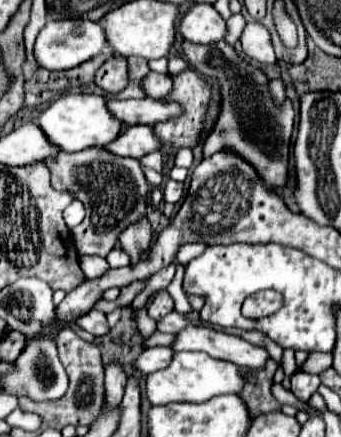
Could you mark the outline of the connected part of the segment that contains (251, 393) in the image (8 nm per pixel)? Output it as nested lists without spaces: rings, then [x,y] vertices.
[[[268,359],[266,367],[262,367],[260,371],[246,371],[244,367],[240,369],[240,371],[244,371],[244,375],[248,375],[248,387],[244,387],[244,391],[240,391],[240,397],[248,405],[252,417],[280,409],[280,403],[270,395],[272,375],[274,375],[276,367],[278,367],[278,363],[274,359]]]

